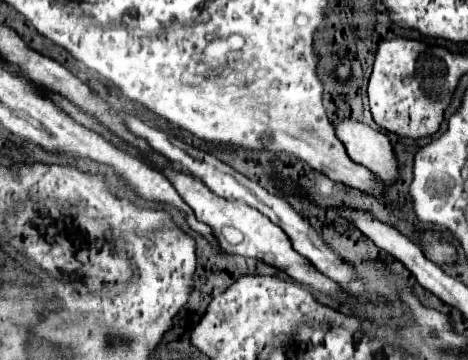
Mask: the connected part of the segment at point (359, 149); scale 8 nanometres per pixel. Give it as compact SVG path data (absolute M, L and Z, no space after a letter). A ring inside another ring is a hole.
M344 118L336 124L336 136L346 146L348 156L376 172L386 184L396 182L398 164L394 160L392 144L382 130L362 124L354 118Z

